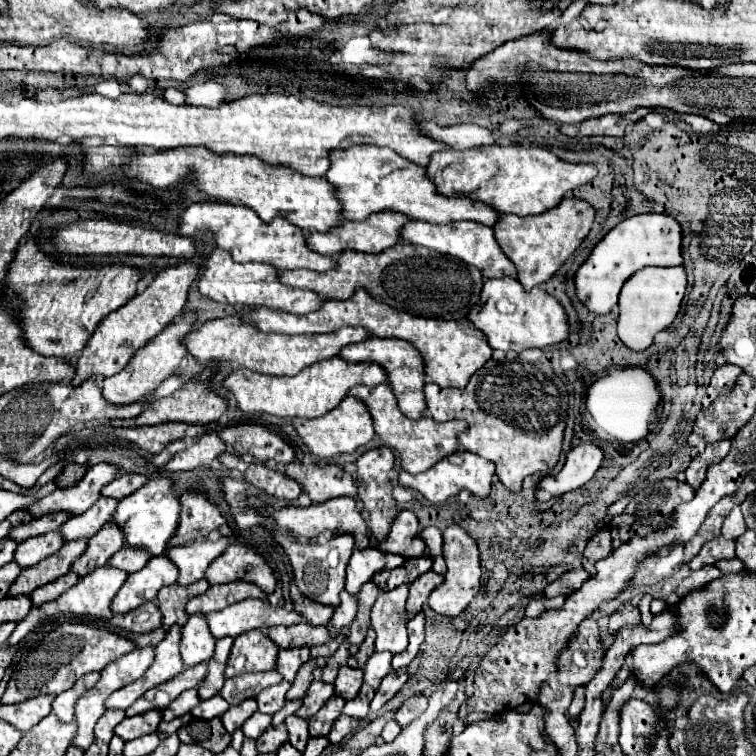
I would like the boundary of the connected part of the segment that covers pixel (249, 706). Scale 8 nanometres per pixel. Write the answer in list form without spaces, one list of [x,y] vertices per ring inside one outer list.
[[[247,698],[245,702],[241,702],[241,704],[237,704],[237,706],[231,706],[231,708],[221,716],[223,726],[227,728],[229,734],[233,734],[233,730],[241,728],[243,722],[245,722],[253,712],[257,712],[257,702],[255,702],[255,698]]]

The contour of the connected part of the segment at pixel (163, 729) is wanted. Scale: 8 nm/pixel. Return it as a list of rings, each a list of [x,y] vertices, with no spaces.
[[[185,714],[185,716],[179,716],[179,718],[175,718],[175,720],[169,722],[162,721],[157,728],[156,733],[159,738],[163,740],[171,734],[175,734],[181,726],[189,724],[191,720],[193,720],[193,716],[191,716],[191,714]]]

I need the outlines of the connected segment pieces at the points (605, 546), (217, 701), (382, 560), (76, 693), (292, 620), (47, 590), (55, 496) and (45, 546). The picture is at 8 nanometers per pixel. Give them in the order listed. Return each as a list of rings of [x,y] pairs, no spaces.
[[[605,528],[605,530],[601,530],[601,532],[597,532],[597,534],[593,534],[589,538],[589,542],[587,542],[585,550],[583,550],[583,560],[581,560],[583,568],[589,574],[593,574],[595,562],[607,558],[611,552],[613,552],[613,548],[611,548],[611,536],[609,536],[609,530]]]
[[[213,696],[213,698],[209,698],[209,700],[199,702],[199,704],[191,710],[191,714],[193,714],[195,718],[201,718],[201,720],[211,720],[211,718],[221,716],[227,708],[229,708],[229,704],[227,704],[221,696]]]
[[[377,548],[355,550],[347,564],[347,590],[351,594],[357,594],[359,588],[365,582],[369,582],[375,572],[385,568],[399,568],[403,562],[405,562],[403,556],[381,552]]]
[[[79,678],[73,688],[61,692],[55,702],[53,702],[53,712],[57,714],[57,718],[61,718],[61,722],[71,722],[73,720],[73,708],[75,708],[75,702],[77,698],[85,692],[85,682],[83,678]]]
[[[241,600],[233,606],[227,606],[225,610],[217,610],[213,614],[207,614],[207,624],[209,630],[215,638],[237,638],[241,632],[247,630],[265,630],[271,626],[291,626],[291,624],[299,624],[305,618],[301,618],[301,614],[297,614],[295,610],[285,610],[279,606],[271,606],[269,602],[263,600]]]
[[[69,572],[69,574],[61,576],[61,578],[57,578],[55,582],[49,582],[49,584],[45,584],[45,586],[37,588],[37,590],[31,594],[33,604],[35,604],[35,606],[41,606],[41,604],[45,604],[45,602],[49,602],[49,600],[55,600],[57,596],[61,596],[67,588],[71,588],[71,586],[77,584],[77,582],[79,582],[79,576],[77,576],[75,572]]]
[[[99,462],[87,470],[87,474],[69,488],[57,488],[49,496],[37,500],[33,506],[29,506],[29,512],[33,516],[51,514],[57,510],[69,510],[75,514],[85,512],[101,498],[101,488],[113,482],[119,474],[119,466]]]
[[[55,530],[55,532],[47,532],[47,534],[39,534],[39,536],[33,536],[29,540],[23,540],[15,552],[15,560],[23,566],[23,568],[29,568],[33,566],[35,562],[55,554],[61,544],[65,542],[61,530]]]

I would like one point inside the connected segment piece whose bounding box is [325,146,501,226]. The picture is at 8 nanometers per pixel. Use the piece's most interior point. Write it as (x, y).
(368, 179)

